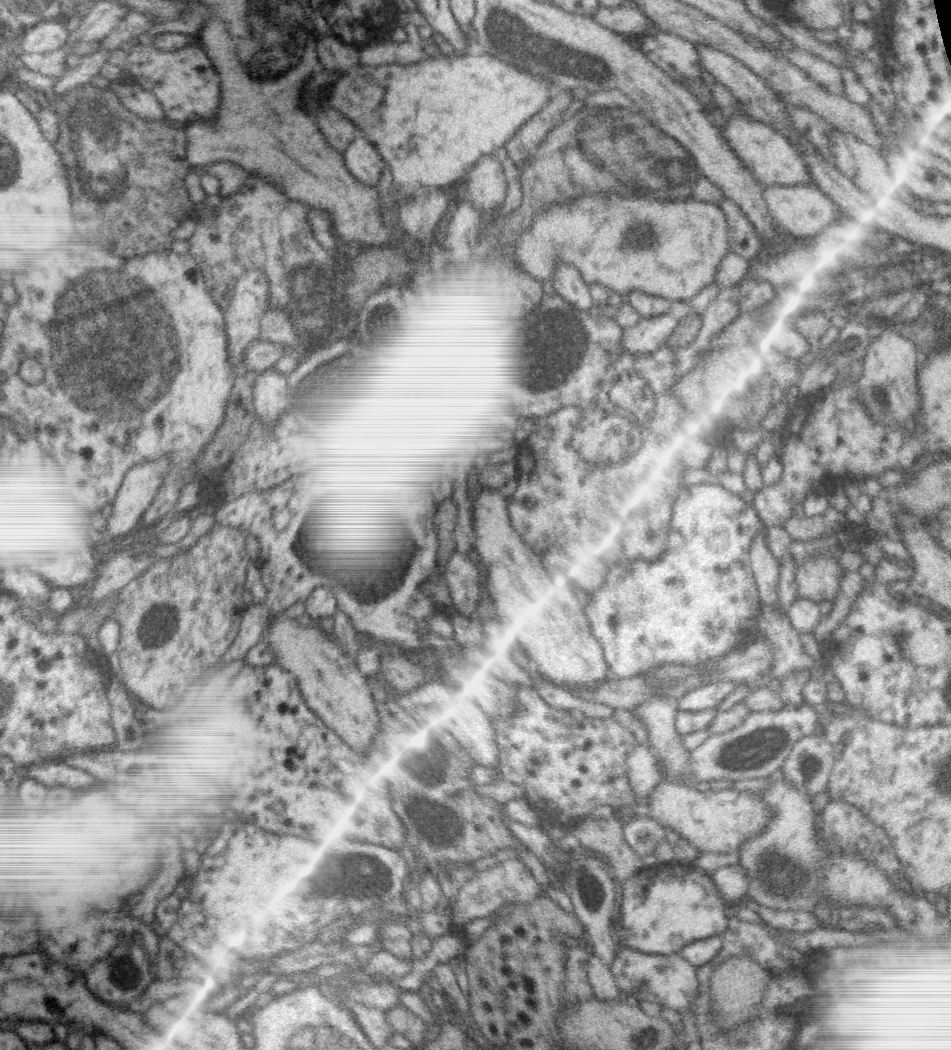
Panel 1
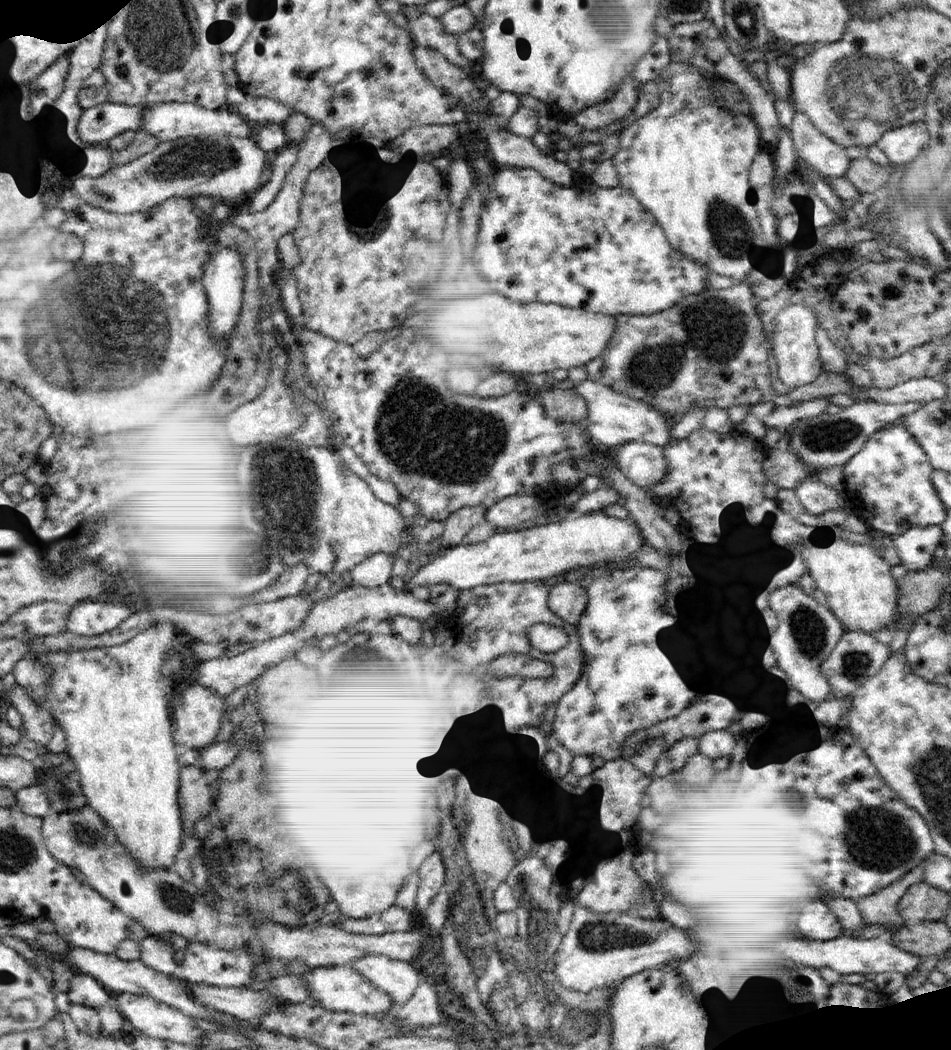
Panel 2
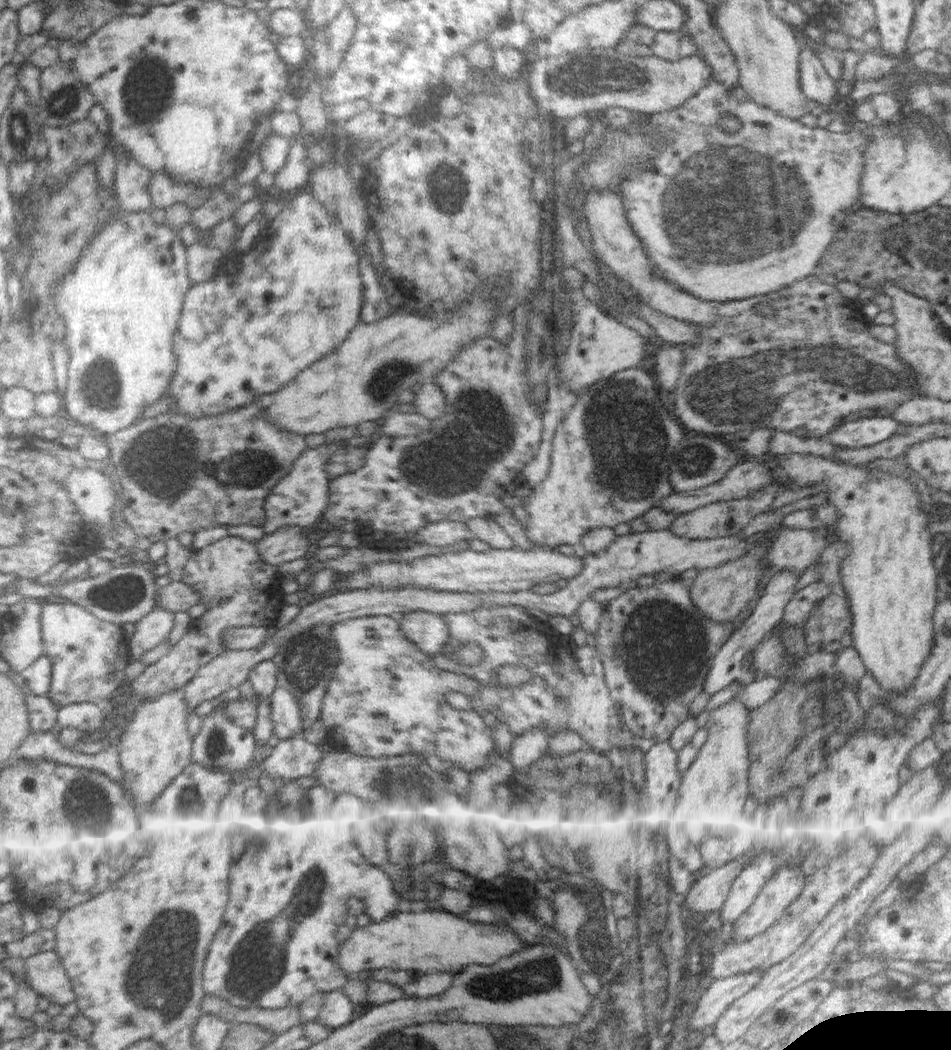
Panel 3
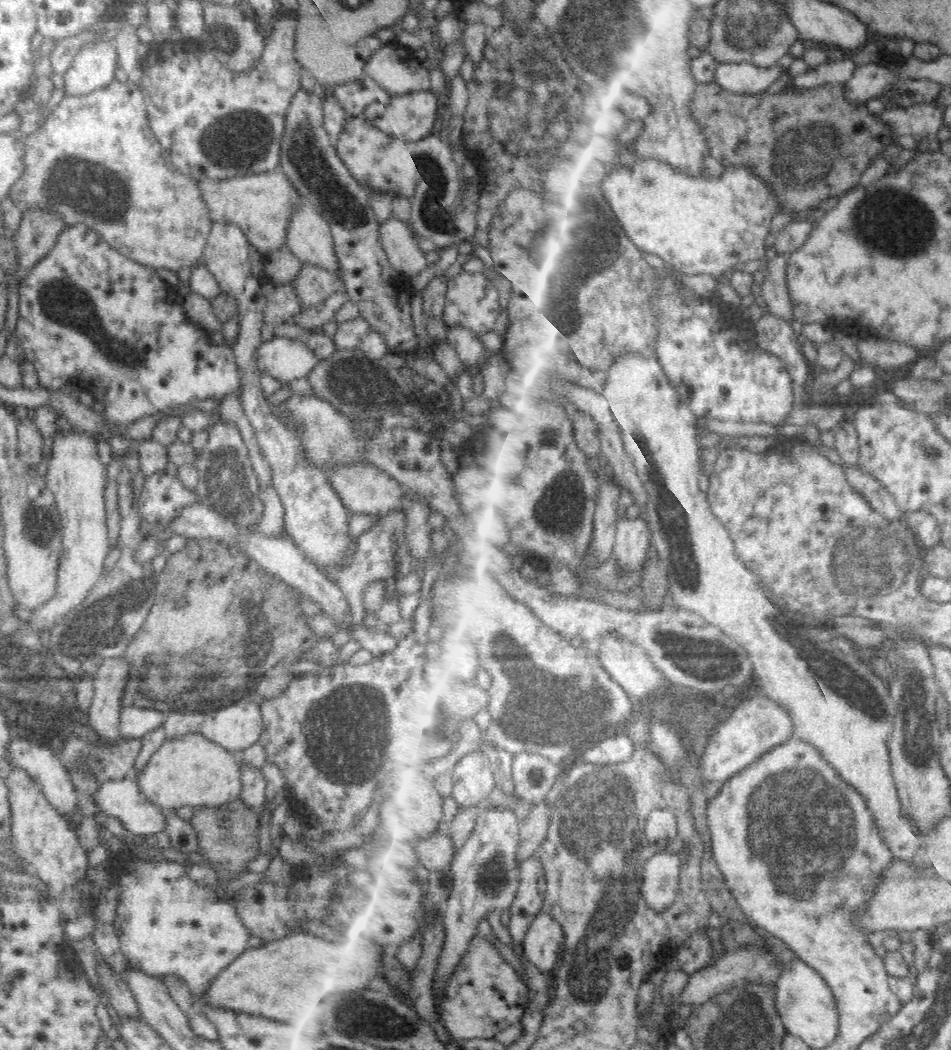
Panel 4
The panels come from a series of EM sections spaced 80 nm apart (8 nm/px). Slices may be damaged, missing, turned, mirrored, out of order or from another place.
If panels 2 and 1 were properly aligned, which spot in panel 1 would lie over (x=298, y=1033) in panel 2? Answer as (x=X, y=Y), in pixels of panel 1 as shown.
(x=791, y=95)

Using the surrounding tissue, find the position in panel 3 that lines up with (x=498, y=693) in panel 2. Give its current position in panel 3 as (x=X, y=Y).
(x=532, y=703)

